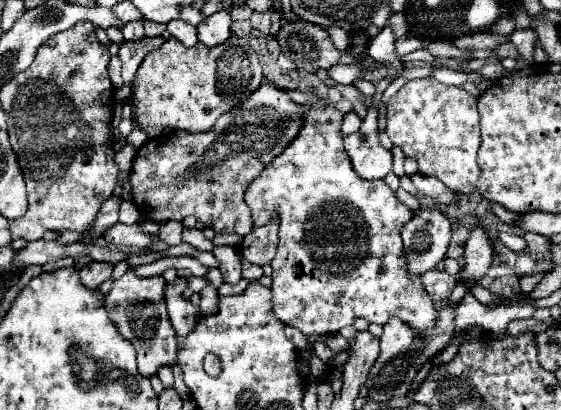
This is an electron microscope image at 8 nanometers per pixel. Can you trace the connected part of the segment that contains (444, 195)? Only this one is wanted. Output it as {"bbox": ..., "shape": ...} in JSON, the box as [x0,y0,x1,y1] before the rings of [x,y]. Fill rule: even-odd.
{"bbox":[412,172,458,206],"shape":[[[416,172],[416,174],[412,174],[412,182],[420,190],[422,196],[428,196],[428,198],[432,198],[434,202],[438,202],[442,206],[456,206],[458,204],[456,194],[448,186],[444,186],[442,182],[438,182],[434,178],[424,178]]]}

